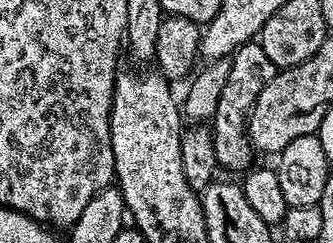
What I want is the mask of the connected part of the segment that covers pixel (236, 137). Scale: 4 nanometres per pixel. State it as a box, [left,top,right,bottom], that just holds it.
[209,43,277,174]

